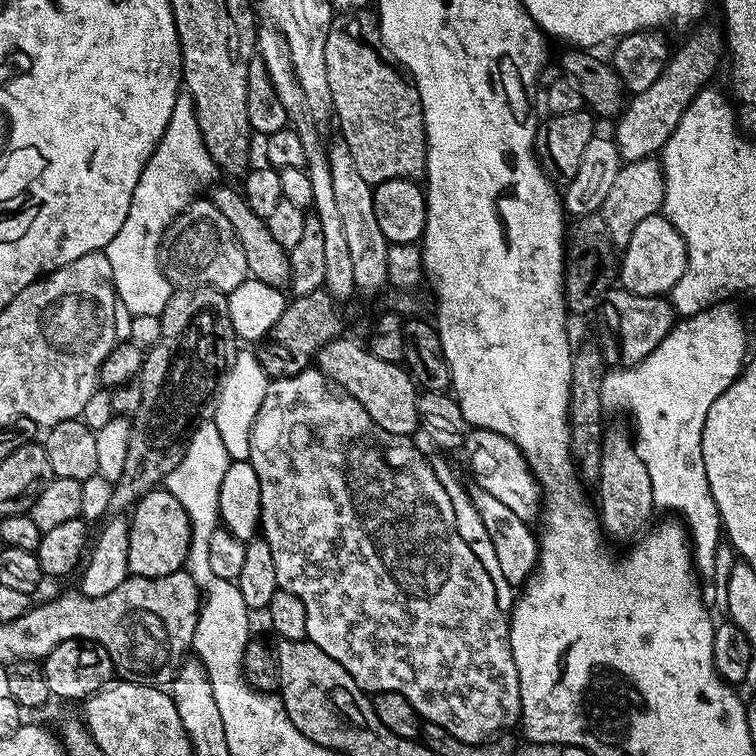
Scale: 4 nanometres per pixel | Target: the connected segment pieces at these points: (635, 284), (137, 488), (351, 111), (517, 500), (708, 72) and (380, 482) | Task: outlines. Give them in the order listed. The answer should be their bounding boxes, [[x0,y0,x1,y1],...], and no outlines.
[[618,214,688,296],[110,287,238,514],[326,10,428,186],[462,428,542,521],[614,28,722,161],[248,366,520,744]]

